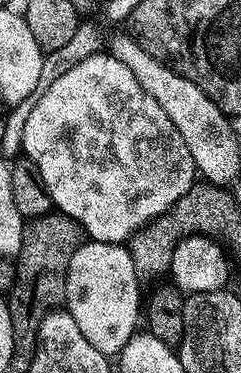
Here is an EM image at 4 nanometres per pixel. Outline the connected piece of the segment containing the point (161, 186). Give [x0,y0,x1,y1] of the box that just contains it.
[24,52,197,243]

